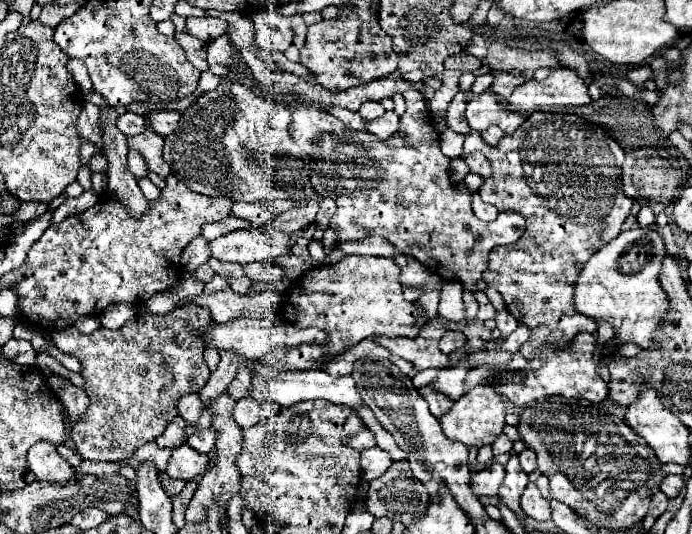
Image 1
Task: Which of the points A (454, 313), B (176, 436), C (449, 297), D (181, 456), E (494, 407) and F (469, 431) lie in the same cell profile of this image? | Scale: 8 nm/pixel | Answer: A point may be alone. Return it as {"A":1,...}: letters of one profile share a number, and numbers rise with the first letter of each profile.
{"A":1,"B":2,"C":1,"D":3,"E":4,"F":4}

